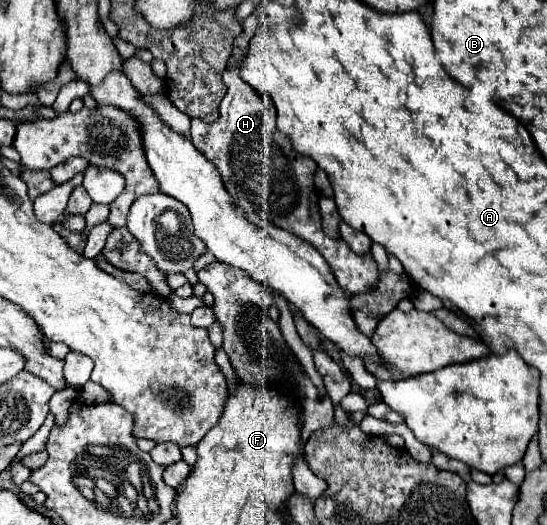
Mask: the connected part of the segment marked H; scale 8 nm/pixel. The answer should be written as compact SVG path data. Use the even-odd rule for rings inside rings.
M238 66L224 72L224 84L228 86L228 92L220 104L220 120L206 124L192 118L190 136L194 146L220 170L222 182L232 194L232 200L244 210L252 224L258 222L260 214L266 222L312 244L324 256L336 282L348 296L372 290L378 282L378 266L372 254L354 254L342 238L334 240L324 234L318 214L318 194L314 188L314 172L318 166L310 158L292 150L290 138L278 132L274 104L242 82Z

